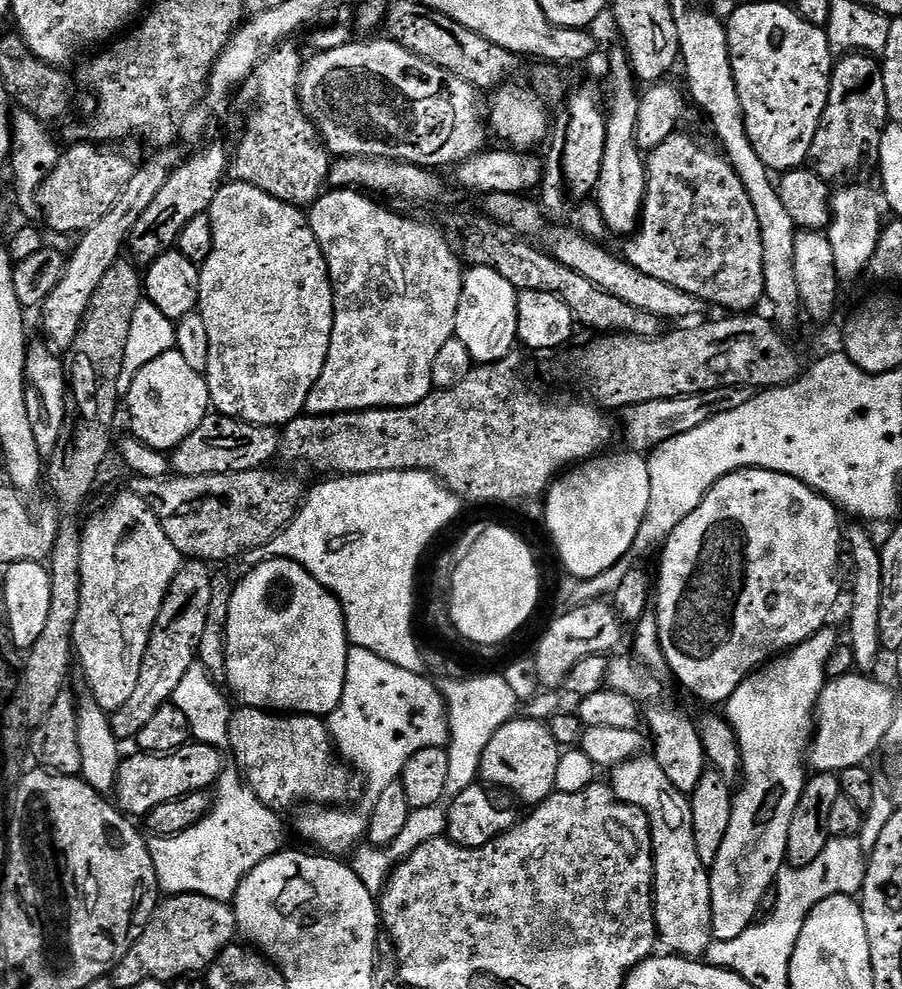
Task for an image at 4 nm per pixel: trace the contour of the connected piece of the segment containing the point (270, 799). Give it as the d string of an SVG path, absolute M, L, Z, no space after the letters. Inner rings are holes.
M247 706L237 709L226 720L226 737L236 759L233 761L267 808L285 810L291 804L303 805L305 802L312 806L345 803L343 800L352 792L353 773L340 759L328 733L328 725L321 717L277 714Z

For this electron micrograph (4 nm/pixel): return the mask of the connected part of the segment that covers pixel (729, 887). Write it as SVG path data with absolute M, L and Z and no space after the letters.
M825 626L821 632L814 634L806 642L802 642L796 648L787 649L783 654L775 657L771 662L765 663L763 666L755 669L751 676L746 677L738 686L738 690L734 690L734 694L726 702L726 719L728 725L734 730L734 734L740 743L740 753L742 754L742 780L744 789L735 793L732 801L732 813L730 814L730 830L726 830L726 838L722 842L722 850L718 850L718 858L710 865L710 875L712 878L712 934L718 940L733 940L738 938L738 934L742 934L742 930L749 928L757 919L758 913L761 911L760 904L763 901L763 895L766 894L768 888L773 887L776 882L776 876L780 869L786 864L786 838L790 834L790 818L794 818L794 810L798 806L798 798L802 798L802 790L806 779L806 771L804 772L804 764L806 768L806 757L810 752L810 745L814 735L814 713L816 704L820 701L820 695L826 683L828 675L828 663L830 662L830 654L834 654L838 637L831 632L831 627Z

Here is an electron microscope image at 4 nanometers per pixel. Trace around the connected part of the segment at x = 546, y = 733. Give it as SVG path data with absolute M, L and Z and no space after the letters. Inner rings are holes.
M531 718L520 719L509 720L497 730L494 738L490 738L482 754L479 779L493 789L500 788L496 790L511 794L517 801L525 800L528 806L535 806L556 791L562 745L556 741L547 723Z

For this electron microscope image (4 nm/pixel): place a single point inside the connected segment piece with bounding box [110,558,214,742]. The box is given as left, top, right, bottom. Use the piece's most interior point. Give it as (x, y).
(174, 646)

